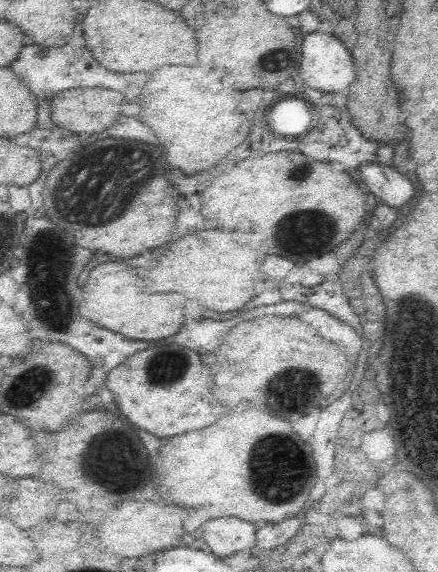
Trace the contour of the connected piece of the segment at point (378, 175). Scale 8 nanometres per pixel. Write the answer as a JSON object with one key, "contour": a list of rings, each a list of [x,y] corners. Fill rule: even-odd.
{"contour":[[[367,161],[355,169],[361,180],[379,203],[385,203],[395,209],[405,205],[413,197],[413,185],[392,166]]]}

